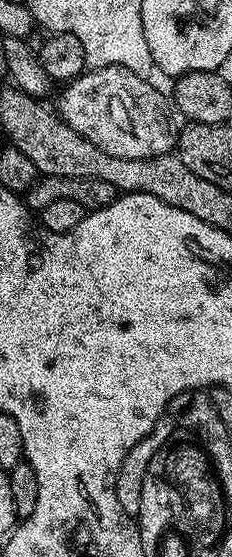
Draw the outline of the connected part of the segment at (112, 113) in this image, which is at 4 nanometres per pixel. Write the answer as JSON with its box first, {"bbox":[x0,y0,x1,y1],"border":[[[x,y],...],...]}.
{"bbox":[54,66,177,158],"border":[[[97,66],[85,69],[84,73],[73,78],[63,87],[60,99],[54,105],[55,113],[59,114],[65,124],[74,128],[78,136],[89,138],[102,152],[110,156],[123,158],[153,158],[173,153],[177,135],[172,134],[172,126],[168,123],[168,114],[164,111],[164,98],[148,83],[143,74],[130,72],[130,68],[121,66]]]}

